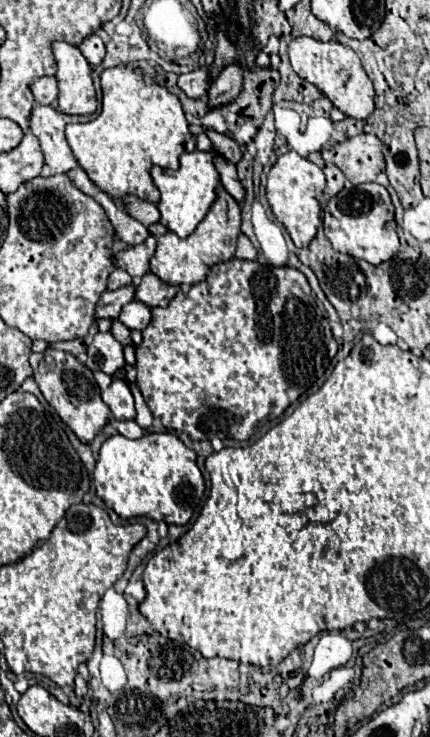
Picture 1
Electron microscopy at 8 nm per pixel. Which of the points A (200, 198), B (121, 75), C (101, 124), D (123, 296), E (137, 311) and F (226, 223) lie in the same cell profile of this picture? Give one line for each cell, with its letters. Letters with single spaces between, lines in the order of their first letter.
A
B C
D
E
F

